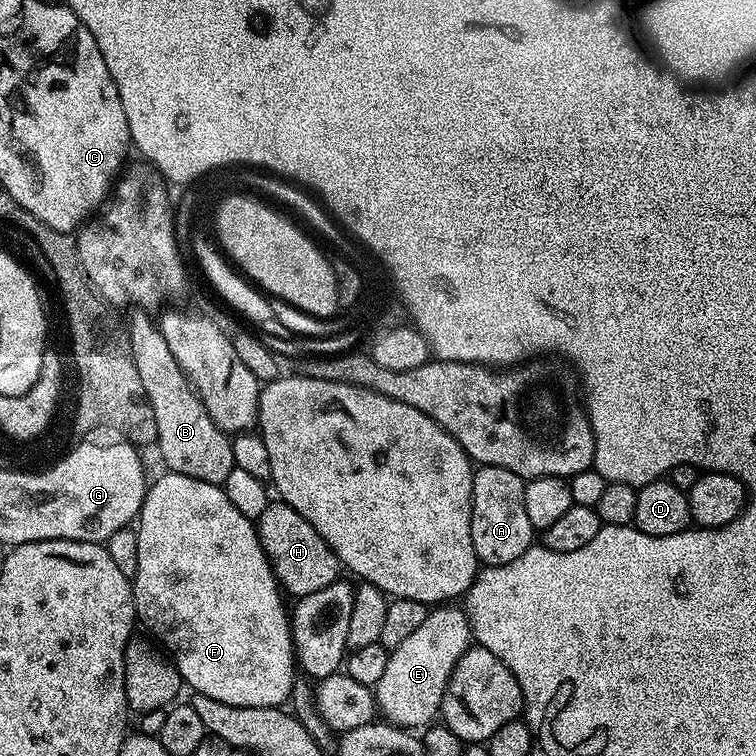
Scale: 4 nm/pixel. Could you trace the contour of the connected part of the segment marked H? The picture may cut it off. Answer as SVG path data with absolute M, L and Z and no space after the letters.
M276 498L269 502L255 525L262 550L276 575L276 583L289 597L314 594L314 590L322 590L322 586L330 586L341 579L342 565L334 550L330 550L326 538L322 538L322 534L318 534L318 530L314 530L314 526L310 526L310 522L286 501Z

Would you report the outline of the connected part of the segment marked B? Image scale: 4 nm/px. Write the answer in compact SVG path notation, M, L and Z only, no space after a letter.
M136 310L132 321L127 321L128 340L132 344L132 360L138 366L138 378L146 390L146 398L154 410L154 422L158 426L155 447L160 448L164 468L169 472L186 474L186 478L198 478L223 486L230 470L236 467L229 433L221 430L210 418L200 395L192 389L188 376L178 366L166 338L160 332L157 321L147 316L147 311Z

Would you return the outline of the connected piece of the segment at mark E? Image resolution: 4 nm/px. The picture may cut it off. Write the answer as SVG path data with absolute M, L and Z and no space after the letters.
M436 606L431 609L426 618L426 622L422 622L422 626L418 626L418 630L414 630L414 634L409 634L408 637L402 642L402 646L391 649L388 654L388 661L386 662L386 671L382 673L382 678L378 678L378 682L374 685L374 693L376 706L379 715L383 717L389 724L395 724L397 728L406 728L409 730L423 730L433 723L440 715L440 703L444 697L444 691L448 685L448 679L452 677L452 671L454 666L458 662L458 658L462 658L462 654L473 643L474 637L472 634L472 628L468 624L468 613L463 607L460 606Z

